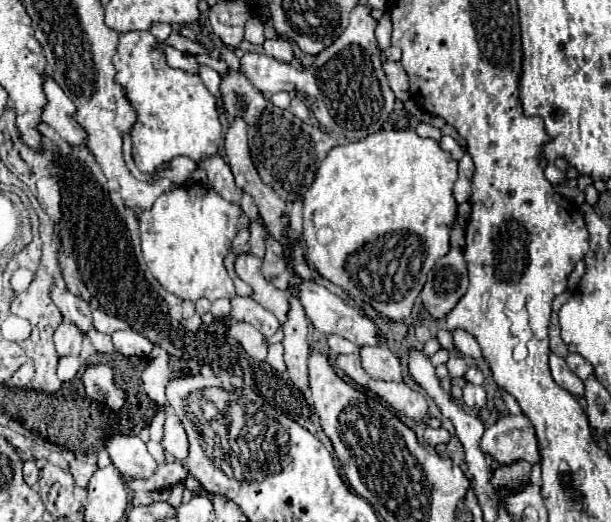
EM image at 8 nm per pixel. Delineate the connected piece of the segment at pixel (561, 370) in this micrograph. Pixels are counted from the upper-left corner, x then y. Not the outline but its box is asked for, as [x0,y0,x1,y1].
[549,354,585,396]

